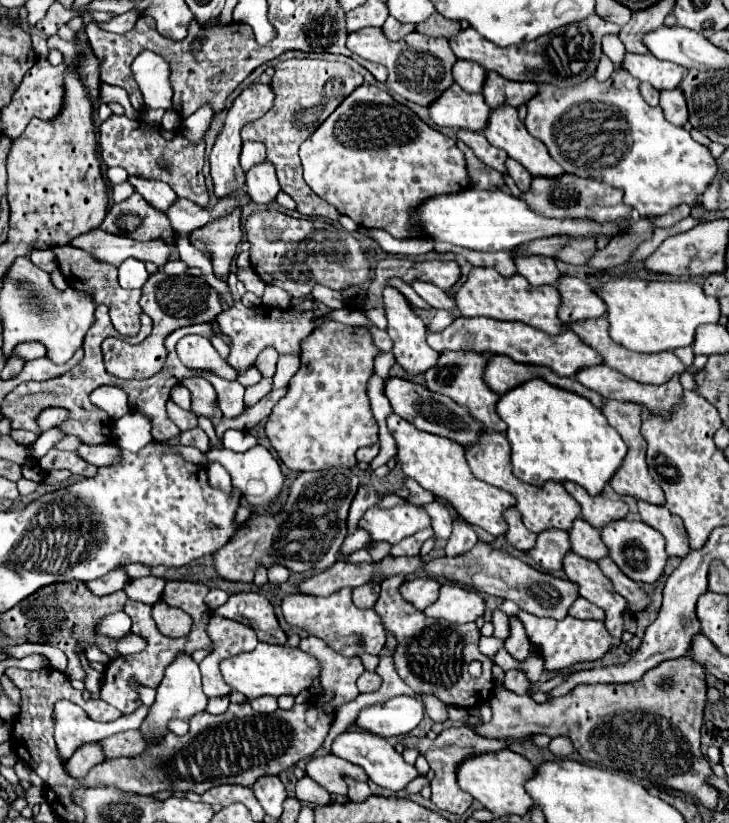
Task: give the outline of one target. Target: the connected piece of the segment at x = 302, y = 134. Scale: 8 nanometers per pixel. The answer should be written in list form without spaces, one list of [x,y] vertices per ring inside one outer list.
[[[289,58],[275,66],[275,74],[271,80],[275,88],[275,104],[273,108],[243,126],[241,138],[263,142],[267,148],[267,162],[275,166],[281,190],[285,190],[297,204],[297,210],[305,216],[323,216],[329,220],[339,220],[339,212],[321,200],[303,180],[299,146],[327,120],[327,116],[357,88],[363,84],[363,76],[355,72],[351,66],[343,62],[327,62],[317,58]]]

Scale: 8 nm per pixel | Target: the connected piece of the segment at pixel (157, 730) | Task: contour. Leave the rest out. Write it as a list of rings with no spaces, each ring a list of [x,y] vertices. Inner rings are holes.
[[[181,654],[165,670],[165,676],[163,676],[159,688],[157,688],[157,698],[155,698],[153,706],[149,708],[149,714],[139,728],[147,748],[153,748],[153,746],[161,744],[161,740],[169,734],[169,722],[171,720],[191,720],[197,712],[203,712],[205,706],[207,706],[207,696],[201,690],[199,666],[193,662],[191,656]]]

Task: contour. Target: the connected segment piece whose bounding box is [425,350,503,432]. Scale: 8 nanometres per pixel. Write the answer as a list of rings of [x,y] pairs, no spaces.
[[[459,350],[459,352],[441,352],[437,364],[425,372],[425,384],[431,392],[439,392],[443,396],[449,396],[459,406],[467,408],[469,414],[475,420],[485,424],[487,430],[503,432],[503,420],[499,420],[499,416],[495,412],[495,404],[499,400],[499,394],[491,392],[491,388],[487,388],[487,384],[481,378],[485,362],[487,362],[485,356],[481,356],[477,352],[463,352],[463,350]]]

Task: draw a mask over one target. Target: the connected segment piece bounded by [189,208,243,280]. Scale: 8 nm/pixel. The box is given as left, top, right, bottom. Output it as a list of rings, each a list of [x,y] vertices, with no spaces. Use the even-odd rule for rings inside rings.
[[[235,208],[227,216],[221,216],[203,228],[197,228],[189,234],[191,244],[199,250],[213,252],[213,272],[217,278],[227,280],[231,260],[235,256],[235,248],[241,242],[241,210]]]

